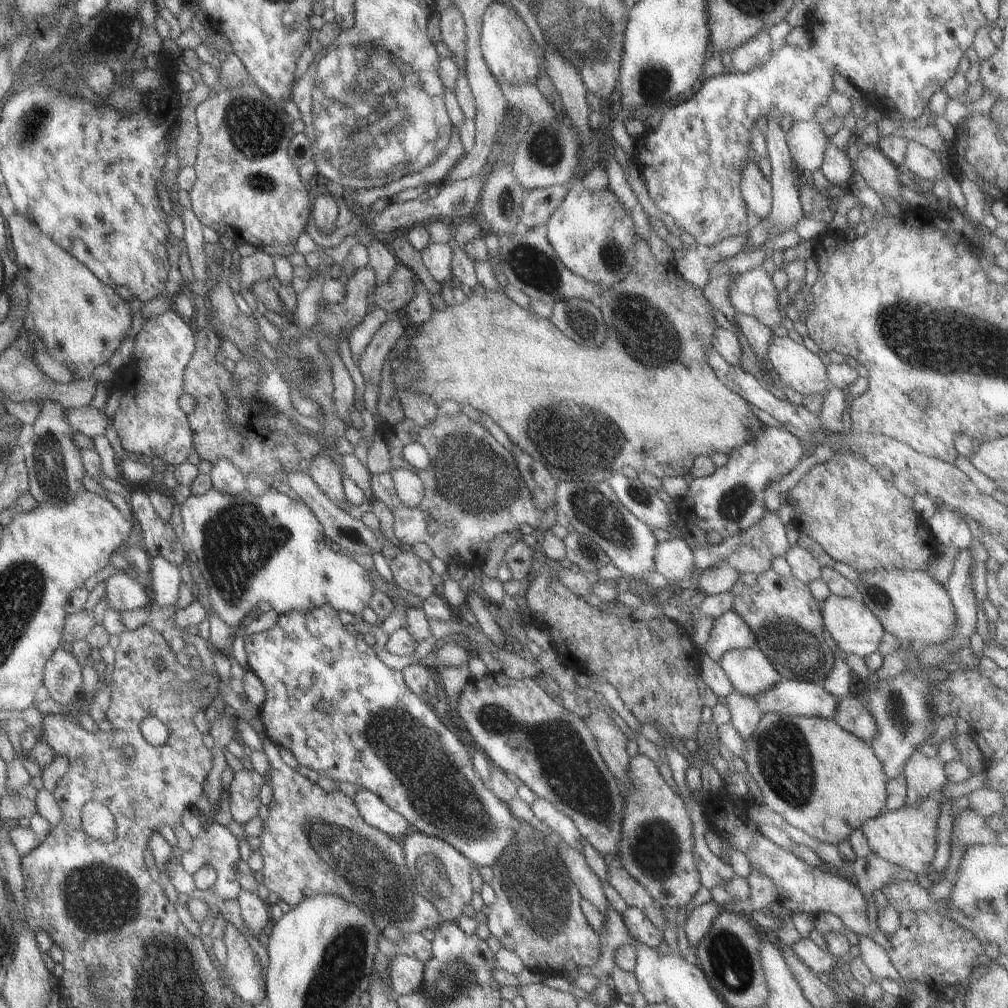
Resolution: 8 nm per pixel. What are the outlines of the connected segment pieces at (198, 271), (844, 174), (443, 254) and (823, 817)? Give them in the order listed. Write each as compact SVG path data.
M181 208L180 217L183 222L182 241L185 244L185 254L191 263L193 278L199 282L207 282L208 267L205 264L206 255L203 253L204 242L201 230L203 226L189 208Z
M827 140L819 170L831 185L849 189L847 184L851 181L851 174L853 174L851 162L845 155L845 150L836 148L831 140Z
M430 242L420 251L420 260L435 282L453 283L450 272L452 249L448 243Z
M775 713L762 714L755 726L755 730L751 732L751 736L747 738L747 742L744 744L742 759L747 766L747 772L753 777L753 780L757 783L759 792L761 792L762 804L767 809L778 814L786 824L823 843L836 846L841 840L846 840L851 832L857 829L857 826L859 826L863 820L874 818L885 806L887 778L883 773L882 765L875 757L869 743L865 743L863 740L857 738L857 736L853 736L853 734L842 730L831 719Z

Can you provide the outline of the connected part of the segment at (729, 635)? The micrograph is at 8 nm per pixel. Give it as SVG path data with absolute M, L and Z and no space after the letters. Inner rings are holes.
M727 610L713 620L707 640L699 652L716 663L727 650L752 647L755 647L755 636L747 624L733 610Z

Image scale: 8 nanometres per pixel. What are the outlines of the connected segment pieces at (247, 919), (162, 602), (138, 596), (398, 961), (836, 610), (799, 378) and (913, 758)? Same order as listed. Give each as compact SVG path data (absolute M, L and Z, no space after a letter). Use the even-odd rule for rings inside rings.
M241 889L237 897L241 910L241 920L247 928L247 932L253 936L258 936L259 932L268 929L270 923L267 917L267 908L257 892Z
M153 557L149 564L149 576L151 576L153 604L161 607L175 604L181 582L177 565L163 558Z
M125 573L113 574L103 582L105 584L105 606L116 612L145 607L148 604L145 588L136 579Z
M396 955L387 964L387 980L391 991L397 996L415 992L421 984L423 963L415 958Z
M827 596L820 606L820 618L822 626L825 627L841 652L857 655L863 659L878 649L884 632L883 628L877 622L877 618L861 604L857 597Z
M771 335L767 344L767 356L765 359L771 370L776 373L775 381L779 385L787 386L787 388L802 395L825 394L829 390L829 383L825 374L826 367L819 359L819 356L809 352L802 344L793 342L787 336L778 338Z
M919 750L912 752L905 760L902 778L906 783L906 796L904 804L917 804L919 800L928 797L937 797L943 786L948 782L943 770L945 764L937 758L929 758Z

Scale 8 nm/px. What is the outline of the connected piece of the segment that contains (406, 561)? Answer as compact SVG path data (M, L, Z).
M408 549L400 550L393 558L387 558L387 566L399 591L405 591L421 598L421 601L435 593L431 586L431 574L427 563Z

